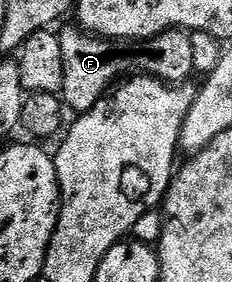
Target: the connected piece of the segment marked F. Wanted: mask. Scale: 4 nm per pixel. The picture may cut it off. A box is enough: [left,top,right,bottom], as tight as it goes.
[58,27,194,115]

